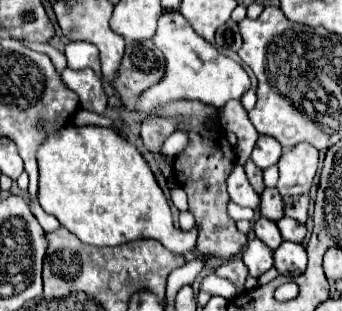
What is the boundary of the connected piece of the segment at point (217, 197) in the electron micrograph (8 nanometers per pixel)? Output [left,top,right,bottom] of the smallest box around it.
[160,102,246,258]

